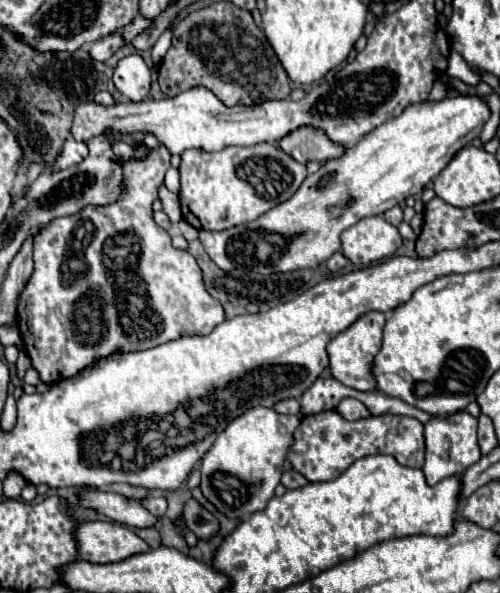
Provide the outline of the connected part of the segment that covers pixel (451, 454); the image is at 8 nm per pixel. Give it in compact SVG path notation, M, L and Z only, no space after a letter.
M460 411L456 415L446 417L446 419L432 417L424 425L426 463L424 463L422 471L424 471L424 477L426 477L426 483L428 485L436 485L436 483L440 483L446 477L460 475L468 467L472 467L474 463L480 461L482 455L480 455L478 441L476 441L476 427L478 427L478 421L468 411Z

